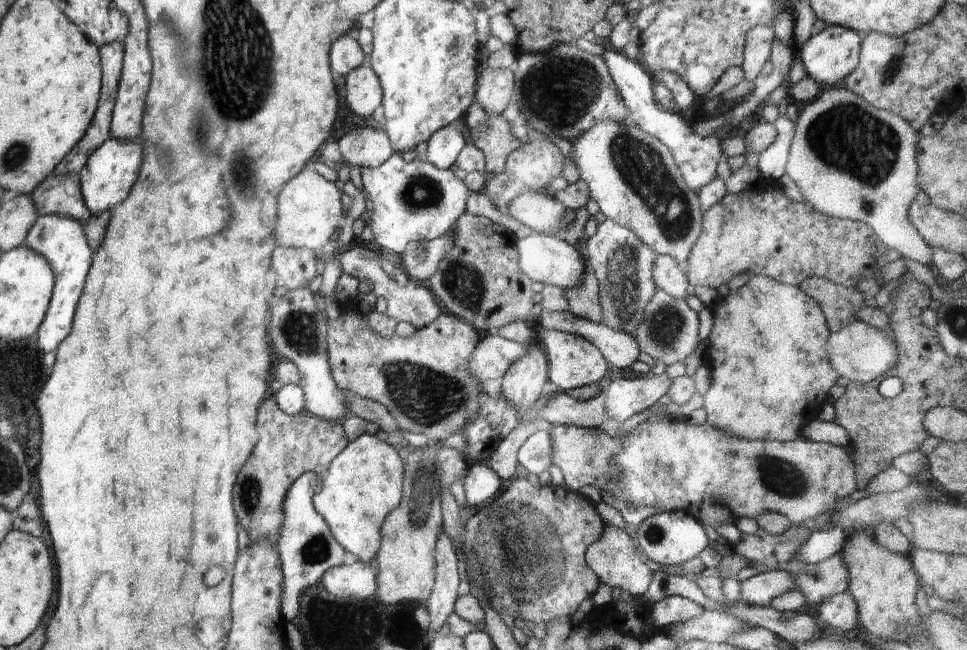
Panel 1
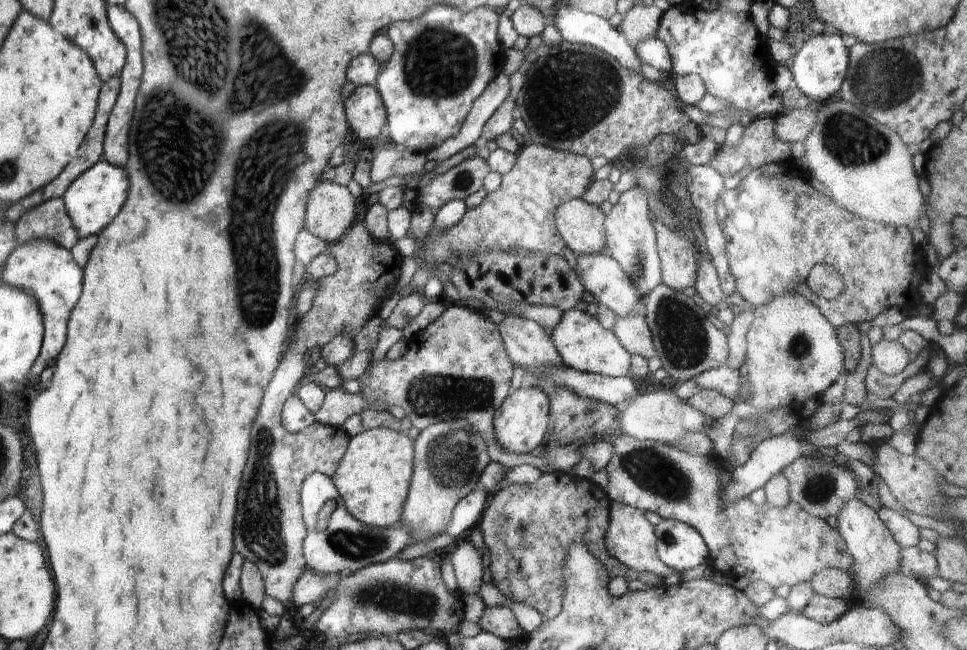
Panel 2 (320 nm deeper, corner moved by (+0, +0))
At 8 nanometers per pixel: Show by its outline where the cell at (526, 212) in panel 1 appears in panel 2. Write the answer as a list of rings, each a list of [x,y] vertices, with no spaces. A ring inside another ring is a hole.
[[[582,198],[567,200],[557,208],[555,225],[576,256],[602,253],[606,244],[605,215],[598,205]]]

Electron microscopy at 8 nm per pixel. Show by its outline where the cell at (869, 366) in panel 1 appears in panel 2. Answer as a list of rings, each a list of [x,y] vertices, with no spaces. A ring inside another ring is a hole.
[[[882,338],[872,346],[871,351],[872,365],[887,375],[902,372],[912,359],[912,354],[898,340],[889,341]]]

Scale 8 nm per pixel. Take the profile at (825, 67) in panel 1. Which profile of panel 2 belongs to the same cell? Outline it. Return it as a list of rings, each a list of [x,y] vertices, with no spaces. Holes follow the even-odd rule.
[[[828,30],[806,40],[804,45],[791,58],[789,69],[793,74],[794,84],[811,100],[825,103],[834,98],[841,89],[848,70],[849,49],[839,32]]]

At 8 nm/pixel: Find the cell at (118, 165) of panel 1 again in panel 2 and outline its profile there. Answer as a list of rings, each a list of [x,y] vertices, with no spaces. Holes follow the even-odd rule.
[[[104,158],[80,175],[66,190],[63,200],[72,218],[74,228],[80,239],[97,236],[112,222],[126,202],[129,193],[129,178],[126,169],[110,164]]]

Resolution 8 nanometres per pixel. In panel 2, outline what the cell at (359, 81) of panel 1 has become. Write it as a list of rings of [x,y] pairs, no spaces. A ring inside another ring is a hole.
[[[358,85],[343,105],[347,122],[359,139],[380,136],[387,112],[376,86]]]

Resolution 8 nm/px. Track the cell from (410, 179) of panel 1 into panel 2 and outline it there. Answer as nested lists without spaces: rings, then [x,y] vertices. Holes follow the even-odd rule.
[[[470,156],[446,173],[436,174],[427,187],[417,190],[416,208],[423,202],[436,212],[447,202],[464,200],[483,187],[489,172],[486,159]]]

